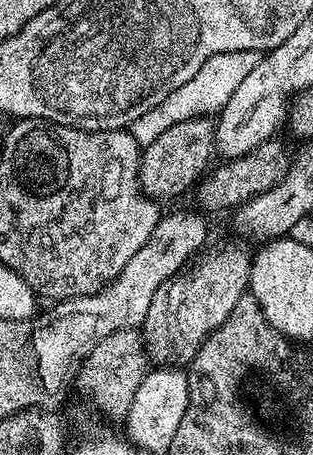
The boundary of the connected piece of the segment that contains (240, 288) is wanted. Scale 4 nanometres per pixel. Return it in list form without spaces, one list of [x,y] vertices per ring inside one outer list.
[[[225,250],[205,258],[194,270],[186,269],[159,284],[143,323],[146,359],[153,364],[188,367],[205,338],[231,314],[249,290],[251,258],[241,250]]]

